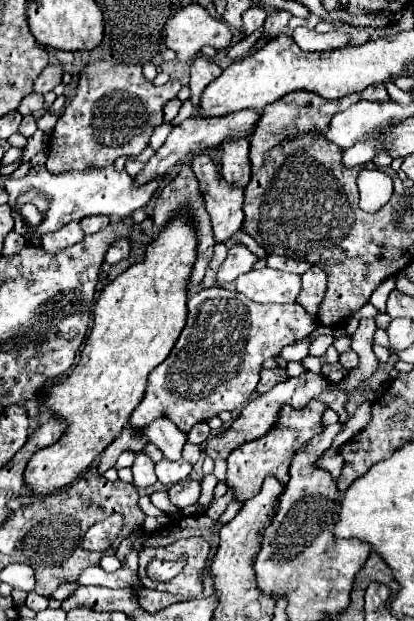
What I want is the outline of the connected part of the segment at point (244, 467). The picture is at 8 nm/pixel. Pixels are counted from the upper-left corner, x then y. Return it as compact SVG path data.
M313 400L305 410L293 410L285 406L285 410L281 412L281 422L277 422L271 434L265 434L265 438L259 438L257 442L247 442L245 446L239 446L237 450L233 450L227 458L229 466L227 466L227 478L225 478L225 484L233 490L233 498L239 500L241 504L251 500L253 496L257 496L267 476L275 476L285 488L289 480L289 458L293 458L297 448L305 446L305 442L309 442L313 434L319 434L323 430L321 416L325 408L327 406L317 400Z

